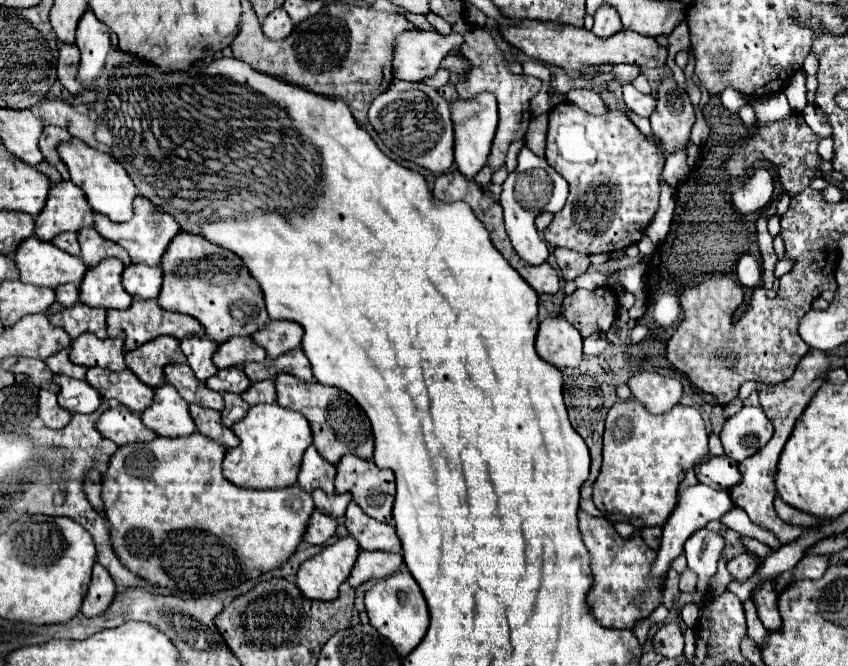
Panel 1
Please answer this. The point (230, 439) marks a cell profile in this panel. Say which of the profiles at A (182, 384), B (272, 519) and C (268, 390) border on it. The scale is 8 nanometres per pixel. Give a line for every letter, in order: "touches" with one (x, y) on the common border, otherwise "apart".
A: touches (205, 407)
B: touches (211, 439)
C: apart

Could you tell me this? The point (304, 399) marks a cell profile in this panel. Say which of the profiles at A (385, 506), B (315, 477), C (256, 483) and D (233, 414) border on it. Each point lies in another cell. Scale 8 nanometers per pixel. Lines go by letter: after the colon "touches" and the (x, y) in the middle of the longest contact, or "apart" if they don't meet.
A: touches (354, 455)
B: touches (322, 456)
C: touches (301, 414)
D: apart

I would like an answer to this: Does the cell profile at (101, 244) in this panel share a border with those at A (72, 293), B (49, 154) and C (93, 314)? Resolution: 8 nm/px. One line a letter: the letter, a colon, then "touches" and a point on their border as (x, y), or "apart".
A: apart
B: apart
C: apart

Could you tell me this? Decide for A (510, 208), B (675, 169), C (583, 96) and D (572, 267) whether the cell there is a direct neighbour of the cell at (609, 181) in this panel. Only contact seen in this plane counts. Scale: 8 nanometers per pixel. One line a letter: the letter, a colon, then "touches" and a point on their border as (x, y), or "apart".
A: touches (564, 179)
B: touches (662, 169)
C: touches (587, 111)
D: touches (573, 249)

